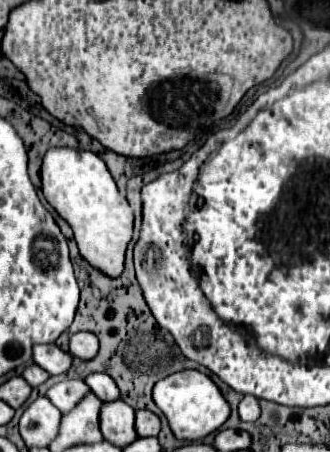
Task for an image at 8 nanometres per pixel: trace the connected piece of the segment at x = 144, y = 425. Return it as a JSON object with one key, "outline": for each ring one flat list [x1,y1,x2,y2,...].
{"outline":[[137,410,135,414,135,430,137,436,157,436,161,428,159,418,149,410]]}

